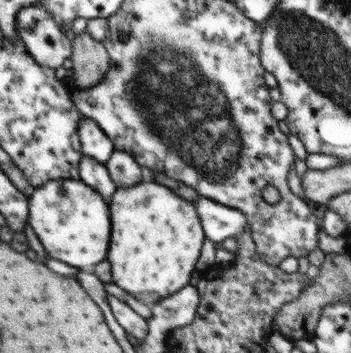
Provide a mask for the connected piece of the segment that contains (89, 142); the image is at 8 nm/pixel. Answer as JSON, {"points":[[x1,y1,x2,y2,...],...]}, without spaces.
{"points":[[87,117,78,121,77,133,81,144,81,153,93,157,97,162,105,165,111,154,116,150,113,141,97,125,96,121]]}

